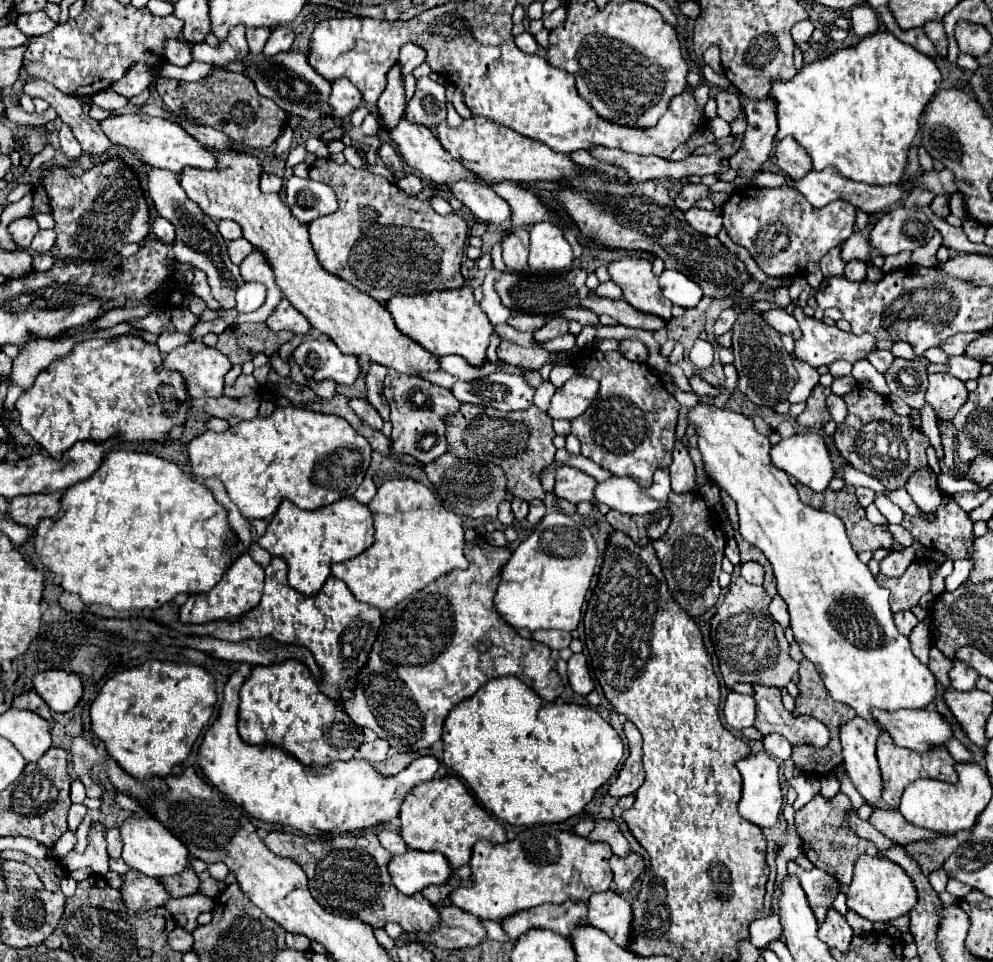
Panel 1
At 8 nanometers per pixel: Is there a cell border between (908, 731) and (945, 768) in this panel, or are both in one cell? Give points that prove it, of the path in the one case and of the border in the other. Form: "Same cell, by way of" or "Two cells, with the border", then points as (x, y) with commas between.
Two cells, with the border (882, 732), (889, 733), (893, 738), (893, 743), (917, 753), (928, 753), (932, 752), (933, 749), (947, 746)

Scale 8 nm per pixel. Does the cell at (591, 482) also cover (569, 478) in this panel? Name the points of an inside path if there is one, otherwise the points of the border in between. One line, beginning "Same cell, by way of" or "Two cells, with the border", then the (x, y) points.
Same cell, by way of (580, 481)

